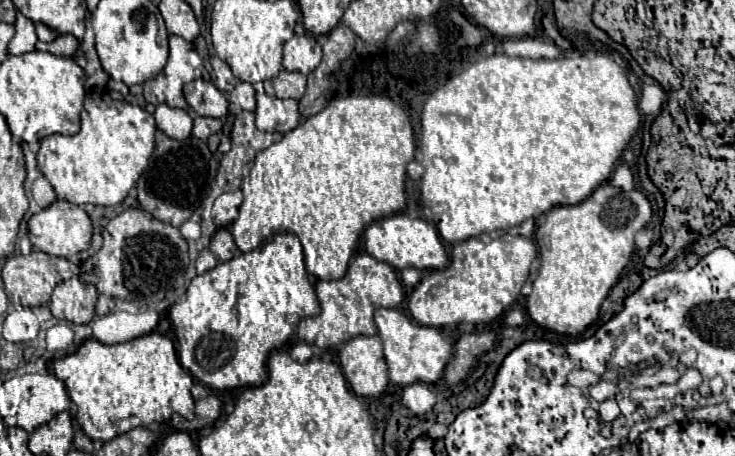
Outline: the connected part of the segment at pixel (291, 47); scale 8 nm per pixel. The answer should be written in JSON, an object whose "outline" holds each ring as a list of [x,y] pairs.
{"outline":[[[295,34],[283,50],[283,68],[309,74],[321,62],[321,46],[311,34]]]}

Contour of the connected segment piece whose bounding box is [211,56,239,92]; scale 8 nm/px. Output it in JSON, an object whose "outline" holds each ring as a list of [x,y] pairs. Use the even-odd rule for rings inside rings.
{"outline":[[[213,56],[211,58],[211,66],[213,66],[213,72],[215,72],[216,78],[214,78],[214,84],[221,92],[231,92],[235,86],[237,86],[237,78],[233,76],[231,68],[227,66],[227,62],[223,62],[221,58]]]}

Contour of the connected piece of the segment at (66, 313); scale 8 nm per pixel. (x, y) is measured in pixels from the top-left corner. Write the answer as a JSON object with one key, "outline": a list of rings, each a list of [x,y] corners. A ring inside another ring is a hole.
{"outline":[[[73,276],[55,286],[49,310],[57,320],[67,320],[71,324],[89,324],[95,316],[95,302],[95,286],[83,282],[79,276]]]}

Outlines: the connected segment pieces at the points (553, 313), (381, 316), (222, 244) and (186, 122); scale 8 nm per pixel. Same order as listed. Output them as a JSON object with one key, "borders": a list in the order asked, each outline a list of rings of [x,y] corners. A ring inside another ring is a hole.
{"borders":[[[[611,184],[599,186],[589,198],[573,206],[555,206],[537,226],[541,268],[527,296],[529,316],[543,328],[577,336],[599,318],[599,308],[635,248],[635,232],[651,220],[651,204],[639,192],[623,192]]],[[[377,308],[375,310],[377,332],[383,340],[385,362],[389,366],[389,380],[399,386],[407,386],[413,382],[435,382],[443,374],[445,364],[451,358],[451,344],[443,337],[438,328],[421,326],[409,320],[403,312],[393,308]]],[[[219,228],[217,232],[215,232],[215,236],[211,238],[211,252],[221,260],[221,262],[225,262],[225,260],[231,260],[233,256],[235,256],[235,252],[237,252],[237,246],[235,246],[235,242],[233,242],[233,236],[231,236],[231,232],[229,230],[225,230],[225,228]]],[[[159,104],[155,110],[155,120],[157,128],[165,132],[173,140],[183,140],[191,134],[193,130],[193,120],[191,116],[181,110],[181,108],[171,108],[167,104]]]]}

